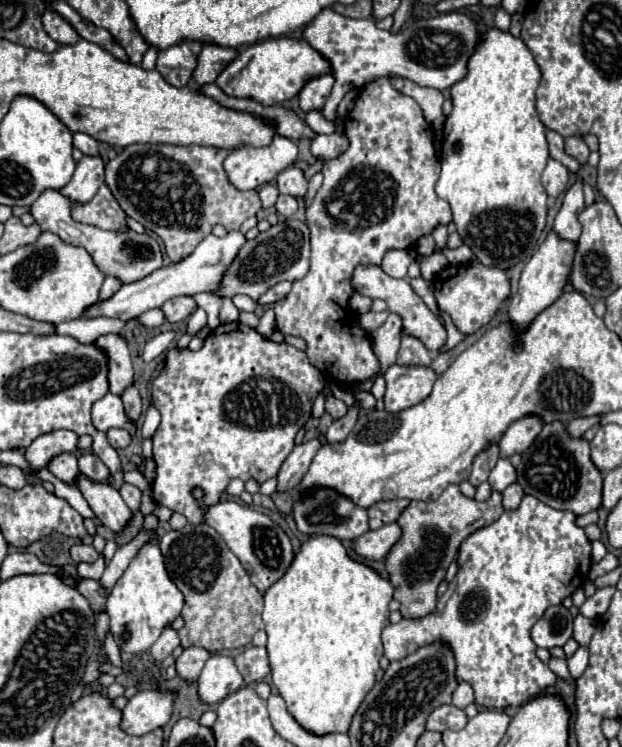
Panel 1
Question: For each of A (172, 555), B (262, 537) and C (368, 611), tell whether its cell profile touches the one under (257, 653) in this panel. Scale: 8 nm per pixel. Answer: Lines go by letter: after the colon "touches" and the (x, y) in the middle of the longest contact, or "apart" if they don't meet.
A: touches (243, 647)
B: apart
C: touches (268, 660)

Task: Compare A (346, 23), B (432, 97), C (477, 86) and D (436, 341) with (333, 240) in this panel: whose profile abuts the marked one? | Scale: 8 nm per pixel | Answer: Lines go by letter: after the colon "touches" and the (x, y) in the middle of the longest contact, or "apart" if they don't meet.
A: touches (373, 80)
B: touches (415, 102)
C: touches (435, 189)
D: touches (355, 269)

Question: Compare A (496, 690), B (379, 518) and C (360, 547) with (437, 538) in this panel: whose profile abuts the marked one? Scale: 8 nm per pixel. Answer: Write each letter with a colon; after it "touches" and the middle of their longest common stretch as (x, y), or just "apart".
A: touches (478, 530)
B: touches (402, 510)
C: touches (396, 540)

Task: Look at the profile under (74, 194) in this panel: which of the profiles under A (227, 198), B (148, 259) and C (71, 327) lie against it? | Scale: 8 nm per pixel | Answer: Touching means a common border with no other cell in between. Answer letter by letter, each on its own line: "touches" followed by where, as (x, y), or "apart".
A: touches (104, 174)
B: touches (64, 196)
C: apart

